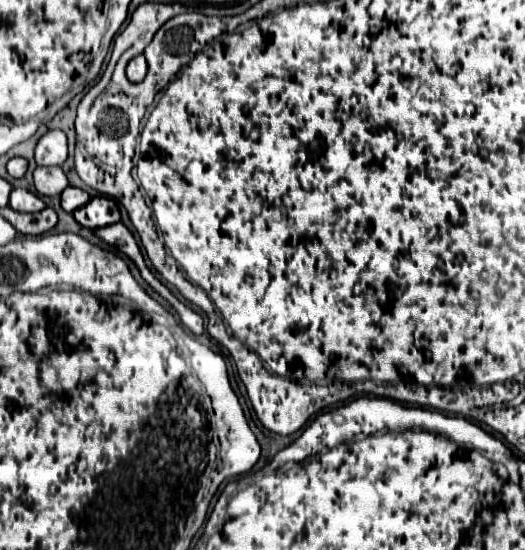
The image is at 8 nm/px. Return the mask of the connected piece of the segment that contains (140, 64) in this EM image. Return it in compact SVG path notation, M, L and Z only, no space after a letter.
M142 54L136 56L136 58L128 64L126 74L128 74L128 80L134 82L134 84L138 84L138 82L144 80L144 76L146 76L146 60L144 60Z

